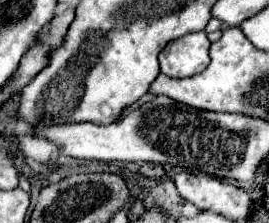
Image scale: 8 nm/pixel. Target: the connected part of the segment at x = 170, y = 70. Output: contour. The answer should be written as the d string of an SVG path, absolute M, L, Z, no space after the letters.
M205 31L169 41L159 53L161 73L169 77L193 77L209 65L209 39Z

